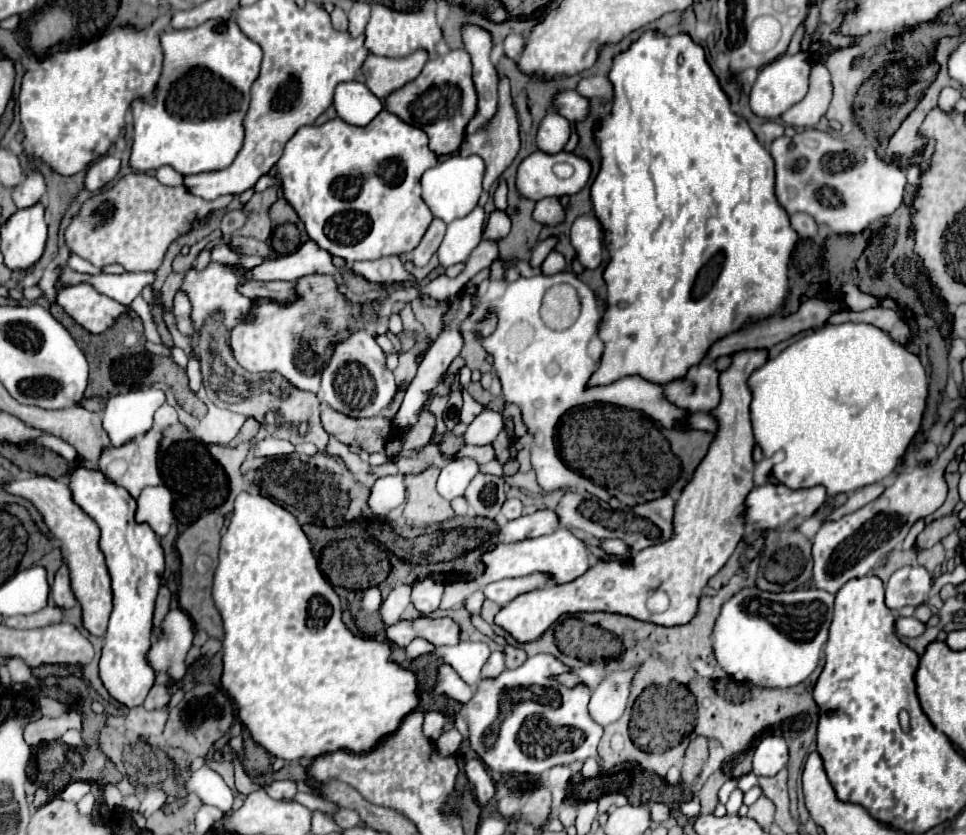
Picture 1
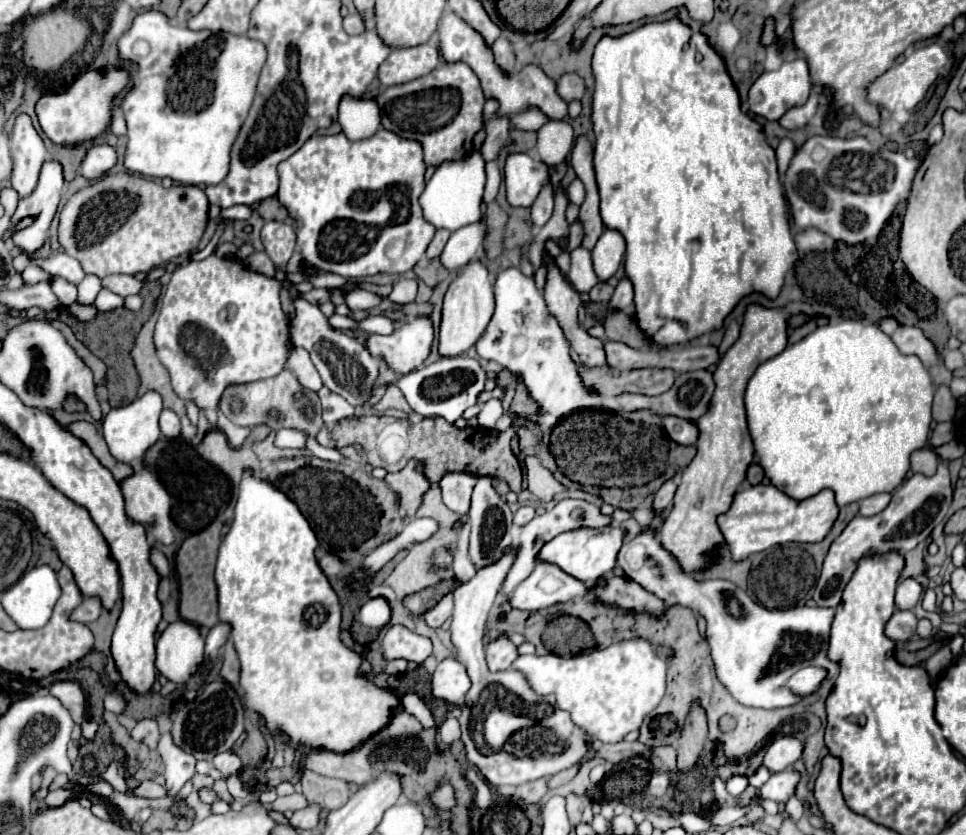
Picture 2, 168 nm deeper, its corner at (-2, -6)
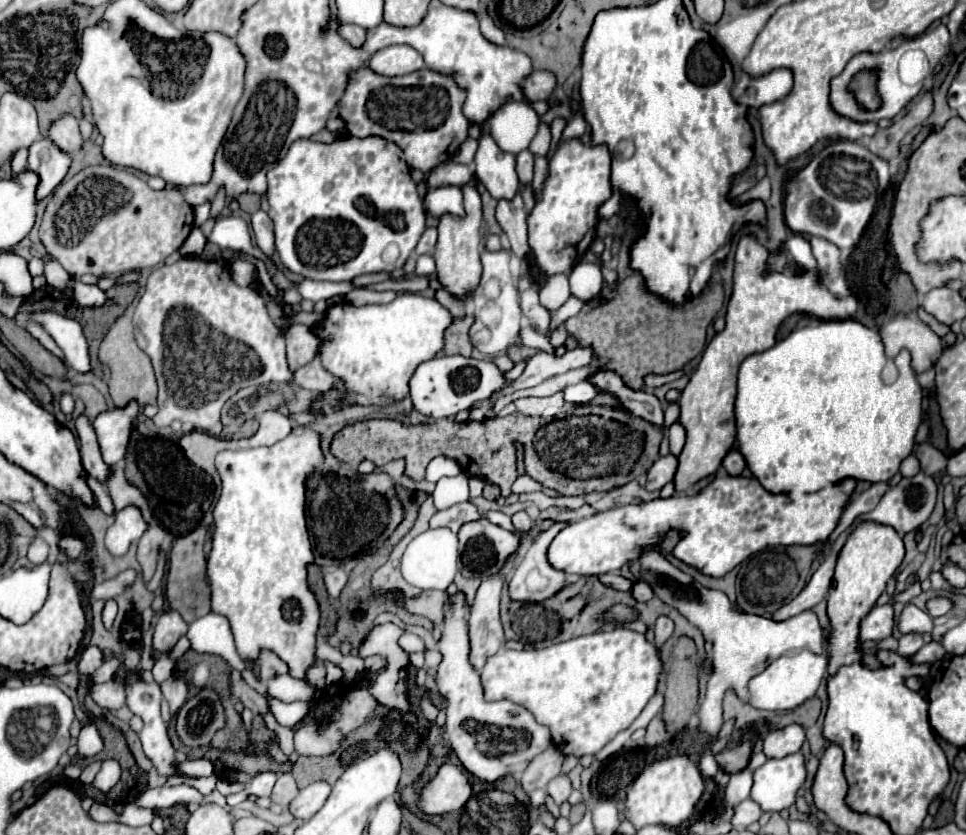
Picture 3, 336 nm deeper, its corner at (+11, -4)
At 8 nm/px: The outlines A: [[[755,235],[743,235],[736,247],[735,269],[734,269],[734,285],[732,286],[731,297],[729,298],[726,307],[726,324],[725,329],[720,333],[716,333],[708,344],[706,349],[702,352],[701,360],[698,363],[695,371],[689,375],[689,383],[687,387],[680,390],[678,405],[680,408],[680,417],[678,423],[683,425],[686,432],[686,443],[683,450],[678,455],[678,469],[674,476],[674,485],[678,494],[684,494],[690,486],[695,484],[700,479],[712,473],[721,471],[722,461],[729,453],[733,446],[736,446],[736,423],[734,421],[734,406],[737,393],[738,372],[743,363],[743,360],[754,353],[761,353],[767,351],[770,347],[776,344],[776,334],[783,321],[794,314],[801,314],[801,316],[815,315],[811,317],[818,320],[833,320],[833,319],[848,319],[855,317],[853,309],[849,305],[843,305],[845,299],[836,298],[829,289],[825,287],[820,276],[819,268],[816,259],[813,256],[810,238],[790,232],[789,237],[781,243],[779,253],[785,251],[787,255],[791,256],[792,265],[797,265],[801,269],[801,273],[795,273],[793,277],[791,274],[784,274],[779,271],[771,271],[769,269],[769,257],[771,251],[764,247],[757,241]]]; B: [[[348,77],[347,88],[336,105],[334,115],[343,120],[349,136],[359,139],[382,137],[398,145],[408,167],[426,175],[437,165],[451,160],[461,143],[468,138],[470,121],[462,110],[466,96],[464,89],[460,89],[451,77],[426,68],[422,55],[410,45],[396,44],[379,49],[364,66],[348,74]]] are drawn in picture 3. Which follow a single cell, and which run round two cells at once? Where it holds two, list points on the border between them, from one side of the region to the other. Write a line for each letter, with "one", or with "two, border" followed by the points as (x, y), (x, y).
A: one
B: two, border (365, 65), (386, 76), (407, 74), (419, 68), (425, 68)

